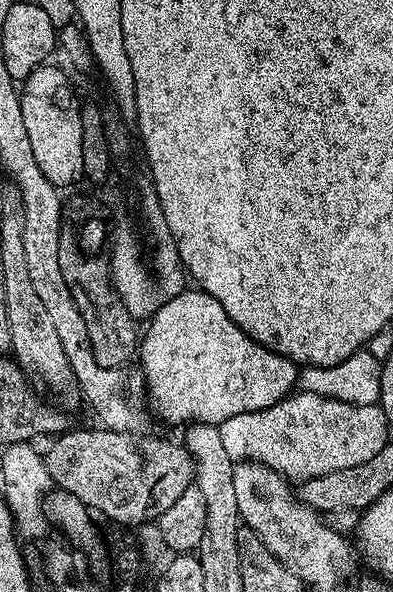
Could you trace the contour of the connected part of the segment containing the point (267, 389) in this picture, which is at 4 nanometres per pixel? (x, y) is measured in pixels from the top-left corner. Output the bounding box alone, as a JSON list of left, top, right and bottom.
[140,289,299,425]

